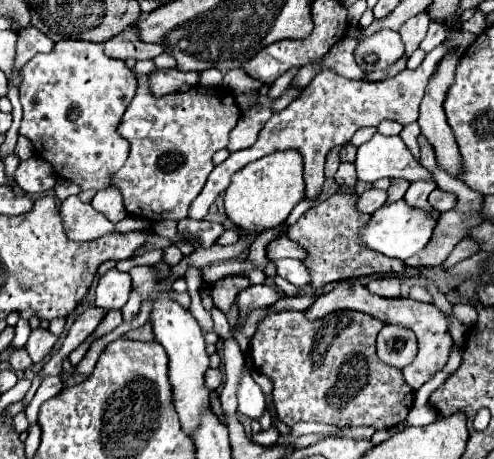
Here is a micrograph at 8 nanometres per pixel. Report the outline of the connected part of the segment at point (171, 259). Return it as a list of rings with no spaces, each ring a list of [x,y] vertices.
[[[175,245],[167,247],[163,250],[163,259],[162,262],[170,265],[175,266],[182,260],[183,254],[179,250],[179,248]]]

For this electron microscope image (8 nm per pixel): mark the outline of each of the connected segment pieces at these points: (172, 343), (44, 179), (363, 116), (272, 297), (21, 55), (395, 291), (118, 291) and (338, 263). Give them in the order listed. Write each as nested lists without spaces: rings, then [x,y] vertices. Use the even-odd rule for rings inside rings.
[[[162,292],[158,300],[154,300],[154,308],[150,314],[150,320],[154,324],[154,336],[164,346],[168,354],[168,380],[172,386],[172,402],[176,408],[176,414],[180,418],[184,434],[194,438],[194,428],[198,428],[200,416],[210,410],[210,396],[212,390],[204,384],[204,372],[208,370],[208,354],[204,344],[204,334],[194,320],[194,316],[168,298],[168,292]]]
[[[32,156],[32,158],[24,160],[24,162],[20,162],[20,166],[14,172],[14,178],[16,178],[16,184],[26,194],[48,192],[56,184],[54,168],[46,160],[38,158],[38,156]]]
[[[456,30],[448,42],[444,42],[436,50],[428,52],[424,62],[416,70],[406,68],[406,70],[398,72],[396,76],[380,80],[380,82],[348,80],[328,68],[320,70],[312,78],[312,82],[300,92],[298,98],[294,98],[284,110],[274,112],[270,116],[270,120],[262,128],[254,146],[250,146],[246,150],[232,152],[222,164],[214,166],[214,170],[208,176],[206,186],[202,188],[198,198],[192,202],[188,216],[194,220],[202,220],[208,214],[208,208],[214,204],[214,200],[226,192],[234,172],[238,172],[246,164],[250,164],[262,156],[268,156],[272,152],[278,152],[278,150],[296,150],[302,156],[306,198],[316,200],[324,188],[324,180],[326,180],[324,178],[324,162],[326,162],[328,152],[334,146],[348,144],[358,128],[378,126],[382,120],[396,120],[402,126],[416,122],[418,120],[418,106],[424,96],[424,88],[426,88],[430,76],[434,74],[440,58],[448,52],[448,48],[458,48],[460,52],[464,52],[474,40],[476,40],[476,36],[472,36],[470,32]]]
[[[258,284],[258,286],[244,288],[236,298],[236,304],[238,304],[238,310],[240,310],[240,320],[246,320],[246,316],[252,310],[274,306],[274,302],[278,302],[278,298],[282,298],[282,294],[276,292],[268,284]]]
[[[26,28],[26,30],[20,30],[18,32],[18,46],[16,46],[16,64],[14,64],[14,70],[12,70],[12,78],[14,78],[14,84],[18,86],[20,84],[20,68],[30,60],[34,58],[36,54],[40,52],[50,52],[54,46],[54,42],[42,34],[40,30],[36,28]]]
[[[380,278],[380,280],[370,280],[366,288],[372,294],[380,294],[382,298],[398,298],[400,296],[400,280],[398,278]]]
[[[108,270],[100,276],[96,286],[96,306],[104,310],[118,310],[126,304],[132,290],[132,278],[128,272]]]
[[[332,194],[328,200],[312,206],[306,214],[300,216],[300,220],[288,230],[288,238],[304,246],[310,254],[304,260],[306,268],[312,276],[312,286],[320,288],[328,282],[340,282],[360,276],[370,276],[376,272],[390,272],[400,274],[404,272],[404,262],[386,258],[382,254],[374,254],[368,246],[362,246],[358,242],[358,234],[366,220],[370,220],[366,214],[356,210],[356,194]]]

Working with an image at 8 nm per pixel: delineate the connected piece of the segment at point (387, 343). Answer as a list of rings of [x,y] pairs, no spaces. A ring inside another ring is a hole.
[[[386,324],[378,334],[378,358],[388,366],[408,366],[416,358],[416,350],[416,336],[404,326]]]

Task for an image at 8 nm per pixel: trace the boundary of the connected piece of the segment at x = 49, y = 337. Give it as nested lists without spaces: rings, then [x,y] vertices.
[[[36,328],[36,330],[32,330],[32,334],[30,334],[30,338],[28,338],[24,348],[30,354],[32,362],[38,364],[38,362],[42,362],[50,354],[54,344],[56,344],[56,336],[54,334],[50,334],[48,330]]]

